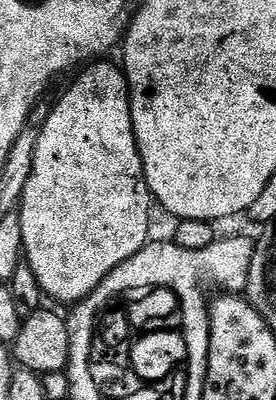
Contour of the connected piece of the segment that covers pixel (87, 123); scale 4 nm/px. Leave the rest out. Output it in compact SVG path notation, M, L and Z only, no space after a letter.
M96 61L85 66L75 76L77 79L69 85L68 92L57 101L56 108L49 113L44 127L39 128L40 136L34 149L32 172L26 181L26 189L22 193L18 208L20 228L22 229L22 255L26 264L33 271L34 277L37 278L43 294L48 299L57 299L60 303L68 303L67 305L75 305L81 299L85 299L111 271L118 269L118 265L122 265L127 259L134 257L150 242L148 210L154 207L154 200L151 191L148 190L148 182L144 179L144 162L136 144L136 135L132 132L132 107L128 103L128 78L117 64L115 67L112 63L100 62L104 61Z

